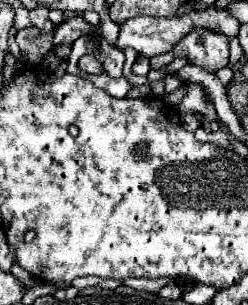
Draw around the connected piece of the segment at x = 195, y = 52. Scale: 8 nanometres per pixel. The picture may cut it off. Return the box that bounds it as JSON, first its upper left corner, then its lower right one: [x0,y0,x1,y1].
[172,28,228,74]

